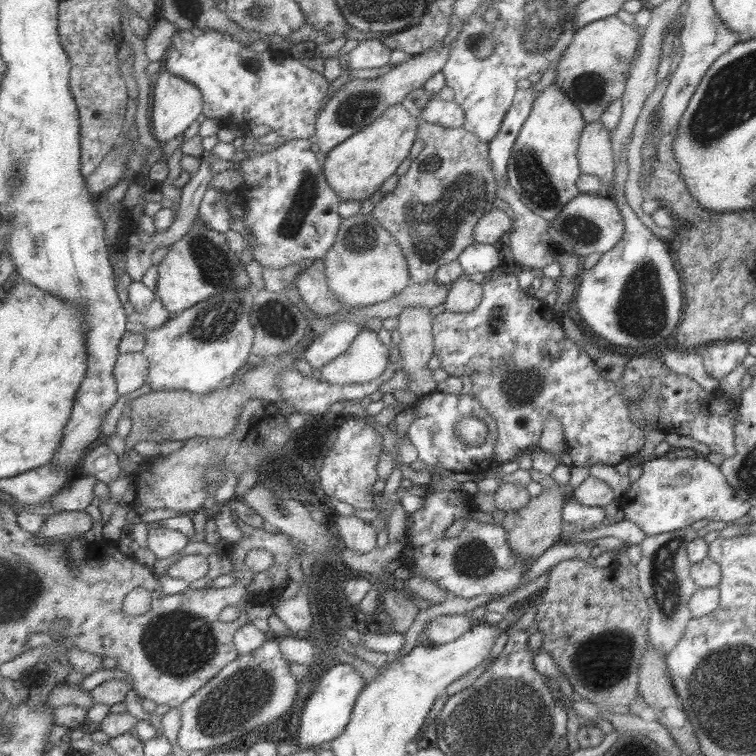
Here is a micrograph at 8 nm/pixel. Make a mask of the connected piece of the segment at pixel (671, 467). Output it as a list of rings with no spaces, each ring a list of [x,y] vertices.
[[[653,456],[642,463],[642,475],[623,494],[628,502],[622,510],[647,536],[689,528],[703,519],[732,523],[749,513],[748,502],[736,496],[720,467],[706,457],[669,459]]]

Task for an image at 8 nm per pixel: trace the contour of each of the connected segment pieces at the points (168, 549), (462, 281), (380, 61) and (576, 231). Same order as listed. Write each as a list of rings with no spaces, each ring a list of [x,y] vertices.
[[[158,522],[151,524],[149,548],[158,558],[170,558],[179,552],[184,552],[186,546],[190,544],[191,538],[185,533],[176,531],[164,526],[159,526]]]
[[[467,273],[452,284],[446,310],[457,313],[474,312],[484,300],[484,282],[476,283]]]
[[[380,39],[362,41],[350,52],[351,68],[382,68],[392,60],[394,49]]]
[[[581,193],[572,202],[566,204],[561,214],[551,224],[562,234],[566,242],[572,244],[572,251],[582,259],[594,252],[603,255],[620,242],[624,234],[624,219],[616,204],[605,194],[591,195]]]

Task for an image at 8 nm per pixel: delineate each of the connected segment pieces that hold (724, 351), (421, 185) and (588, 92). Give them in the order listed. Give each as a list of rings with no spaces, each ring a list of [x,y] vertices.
[[[736,339],[734,343],[727,341],[710,343],[700,351],[706,371],[720,381],[722,375],[733,366],[738,366],[741,358],[749,354],[749,345]]]
[[[424,86],[414,89],[405,100],[404,106],[421,121],[419,137],[426,145],[397,187],[372,211],[402,244],[416,283],[436,281],[440,268],[459,260],[469,246],[478,242],[478,224],[496,208],[494,200],[500,197],[491,143],[464,127],[448,128],[422,117],[426,104],[437,97]]]
[[[616,15],[587,24],[576,35],[573,44],[557,62],[555,83],[565,90],[581,108],[586,122],[600,119],[608,104],[624,96],[626,79],[639,53],[641,30],[624,23]]]

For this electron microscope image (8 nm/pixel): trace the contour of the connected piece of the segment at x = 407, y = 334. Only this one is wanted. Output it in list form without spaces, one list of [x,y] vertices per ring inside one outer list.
[[[410,307],[399,317],[398,328],[402,331],[403,340],[400,353],[403,361],[403,369],[410,381],[406,390],[411,390],[418,398],[439,391],[439,383],[435,380],[435,372],[428,368],[430,360],[436,355],[435,322],[437,315],[430,307]]]

